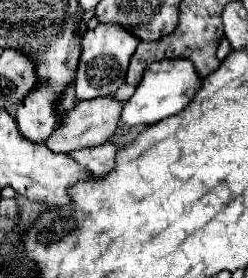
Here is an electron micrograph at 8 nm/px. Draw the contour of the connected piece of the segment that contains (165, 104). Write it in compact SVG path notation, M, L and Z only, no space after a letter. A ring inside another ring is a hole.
M185 58L153 62L151 66L147 66L143 80L137 86L131 100L125 102L121 122L127 126L155 124L161 118L173 116L173 114L181 112L191 102L191 98L197 94L197 90L201 86L201 82L203 82L203 78L199 74L195 74L195 66L191 66L191 62L187 62Z

